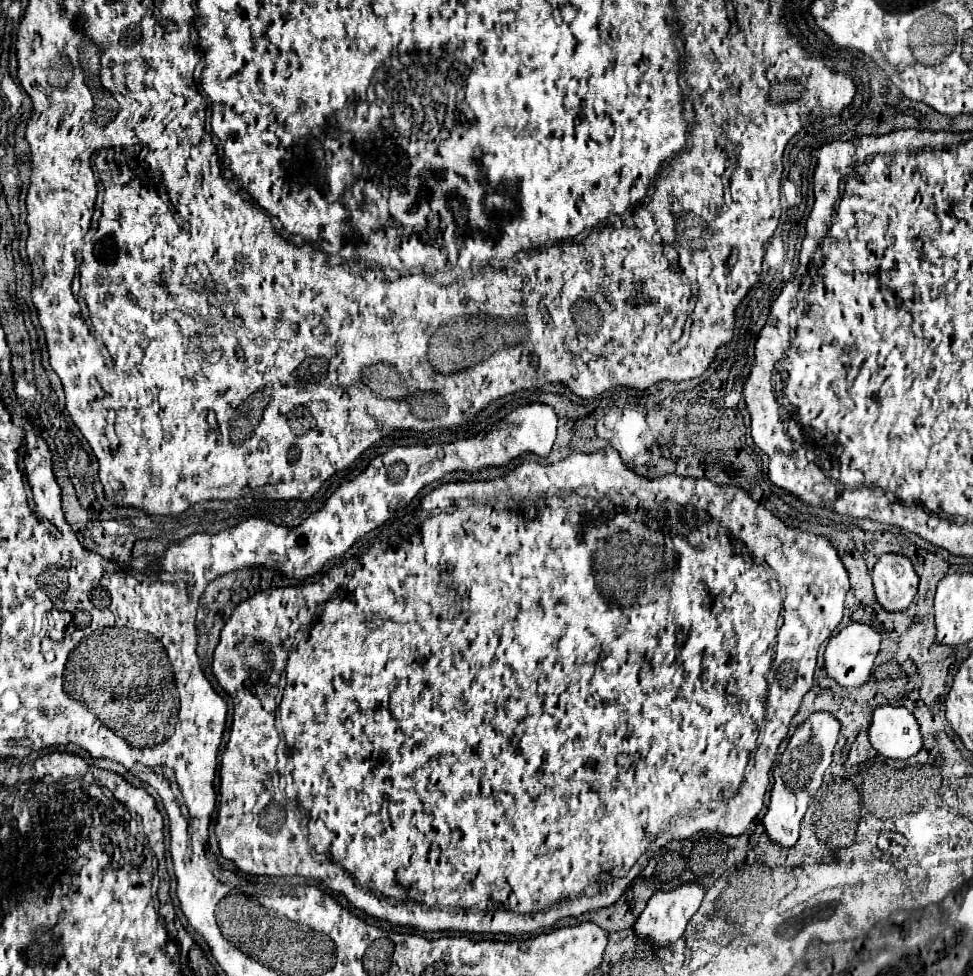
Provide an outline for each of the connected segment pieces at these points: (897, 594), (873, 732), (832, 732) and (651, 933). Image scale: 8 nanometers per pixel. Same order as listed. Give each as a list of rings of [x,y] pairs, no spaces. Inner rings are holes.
[[[899,553],[881,555],[873,567],[873,585],[883,609],[907,609],[917,593],[917,573],[911,559]]]
[[[877,707],[869,727],[869,739],[889,759],[905,761],[923,749],[919,723],[905,707]]]
[[[817,711],[797,727],[779,763],[775,765],[773,769],[775,783],[771,791],[771,803],[763,823],[771,841],[779,843],[781,847],[793,847],[797,843],[799,823],[807,811],[807,803],[811,801],[811,797],[815,795],[815,791],[819,789],[823,781],[823,773],[831,765],[833,749],[837,745],[839,733],[841,733],[839,719],[829,711]]]
[[[685,883],[673,891],[657,891],[653,893],[653,897],[649,899],[645,911],[641,913],[641,917],[637,919],[637,923],[633,925],[635,933],[639,939],[651,939],[655,945],[669,945],[675,939],[679,939],[685,931],[685,925],[689,923],[689,919],[697,913],[703,897],[705,897],[705,887],[699,883]]]

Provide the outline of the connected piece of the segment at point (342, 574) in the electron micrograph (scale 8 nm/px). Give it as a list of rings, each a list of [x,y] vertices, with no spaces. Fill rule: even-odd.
[[[605,447],[605,449],[601,449],[597,453],[589,453],[589,455],[587,453],[571,453],[567,459],[553,463],[553,465],[541,465],[537,461],[523,459],[517,467],[513,467],[511,471],[507,471],[505,475],[501,475],[497,479],[445,483],[437,491],[425,495],[419,505],[427,505],[427,511],[421,513],[421,509],[419,509],[413,515],[409,513],[407,517],[393,519],[381,527],[381,541],[379,541],[381,545],[373,545],[367,553],[351,557],[345,563],[333,565],[317,583],[259,591],[253,597],[249,597],[247,601],[243,601],[241,605],[237,605],[235,611],[231,613],[231,617],[227,619],[227,623],[221,631],[221,641],[213,653],[213,663],[211,663],[215,679],[231,695],[233,705],[235,705],[233,727],[231,727],[225,751],[221,755],[221,769],[219,769],[221,801],[219,801],[219,813],[217,813],[217,823],[215,823],[217,843],[219,843],[221,855],[225,859],[233,861],[237,865],[237,869],[241,869],[243,873],[249,873],[249,875],[267,875],[267,877],[303,875],[303,877],[321,879],[333,891],[343,893],[357,909],[365,911],[371,917],[387,919],[393,925],[409,925],[417,931],[427,931],[427,933],[429,931],[459,931],[459,933],[521,935],[521,933],[537,933],[539,929],[553,927],[555,913],[557,913],[557,921],[561,921],[565,917],[577,917],[585,911],[595,911],[595,909],[613,905],[625,893],[625,889],[631,885],[631,881],[647,867],[649,859],[663,845],[667,845],[671,841],[679,841],[679,839],[689,839],[691,829],[717,831],[721,835],[741,835],[753,823],[753,819],[759,815],[759,811],[763,807],[763,797],[765,797],[765,791],[769,785],[769,769],[775,761],[777,749],[779,749],[781,741],[787,737],[791,717],[799,709],[803,695],[813,685],[817,651],[819,651],[821,643],[825,643],[833,635],[833,631],[837,629],[837,625],[841,623],[841,617],[843,617],[843,603],[845,603],[845,595],[849,593],[849,575],[847,575],[835,547],[825,537],[789,527],[787,523],[777,519],[773,513],[769,513],[761,503],[751,499],[749,493],[737,485],[715,485],[707,479],[691,479],[691,477],[679,477],[679,475],[663,475],[663,477],[655,477],[655,479],[635,475],[633,471],[629,471],[623,465],[619,453],[613,447]],[[439,517],[441,517],[441,525],[437,525],[433,529],[437,533],[421,533],[421,527],[429,519],[439,519]],[[777,581],[779,581],[781,588],[780,593]],[[295,633],[297,633],[297,645],[293,645]],[[291,645],[293,645],[293,653],[289,653],[289,661],[286,662],[288,649]],[[284,669],[287,684],[281,703],[277,705],[275,697],[267,694],[267,687],[272,683],[275,685],[275,680],[279,680],[280,672]],[[345,869],[347,869],[347,873],[353,873],[353,877],[357,877],[359,885],[347,877]],[[369,889],[385,895],[383,899],[379,897],[379,903],[375,903],[375,907],[369,905]]]

